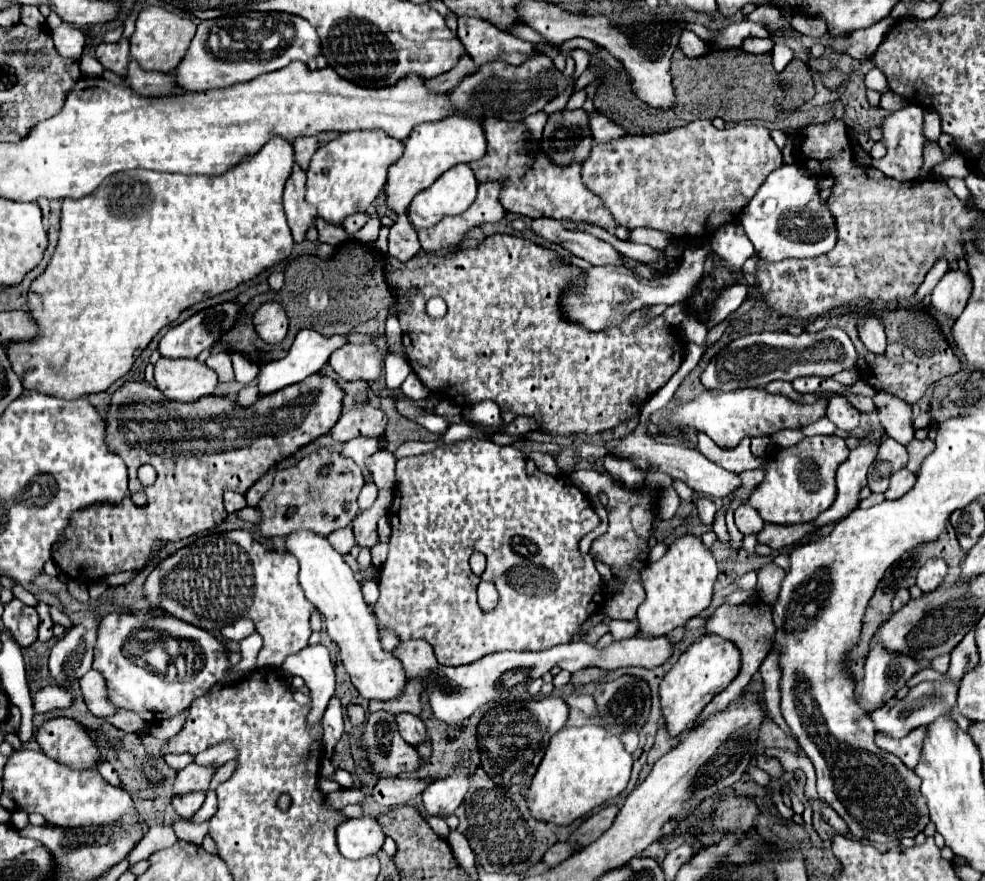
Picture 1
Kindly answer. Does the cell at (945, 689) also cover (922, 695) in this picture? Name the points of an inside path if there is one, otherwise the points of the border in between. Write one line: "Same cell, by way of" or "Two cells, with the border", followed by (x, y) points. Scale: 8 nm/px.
Same cell, by way of (935, 700)

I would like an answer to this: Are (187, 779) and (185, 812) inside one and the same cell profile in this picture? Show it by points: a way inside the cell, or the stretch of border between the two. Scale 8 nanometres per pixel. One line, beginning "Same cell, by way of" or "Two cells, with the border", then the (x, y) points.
Two cells, with the border (174, 795), (182, 795), (187, 794), (188, 792), (195, 791), (204, 791), (205, 793)

